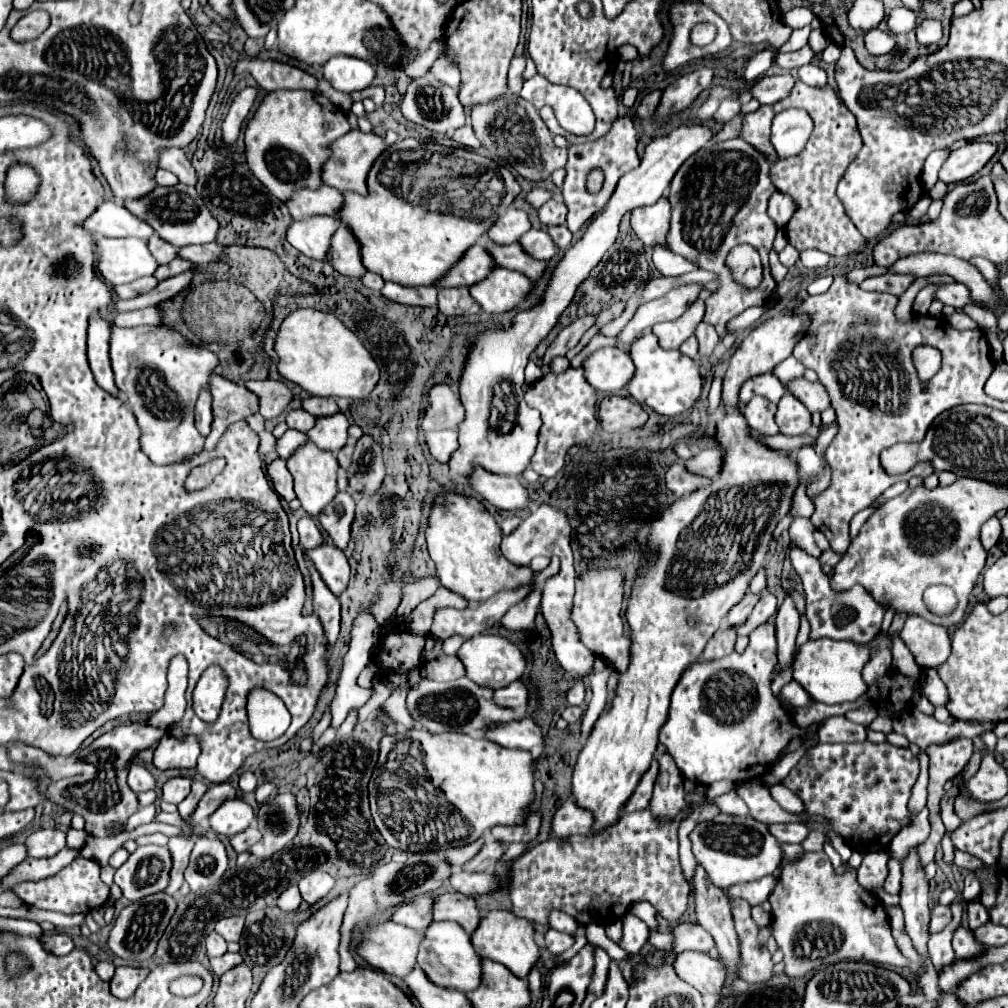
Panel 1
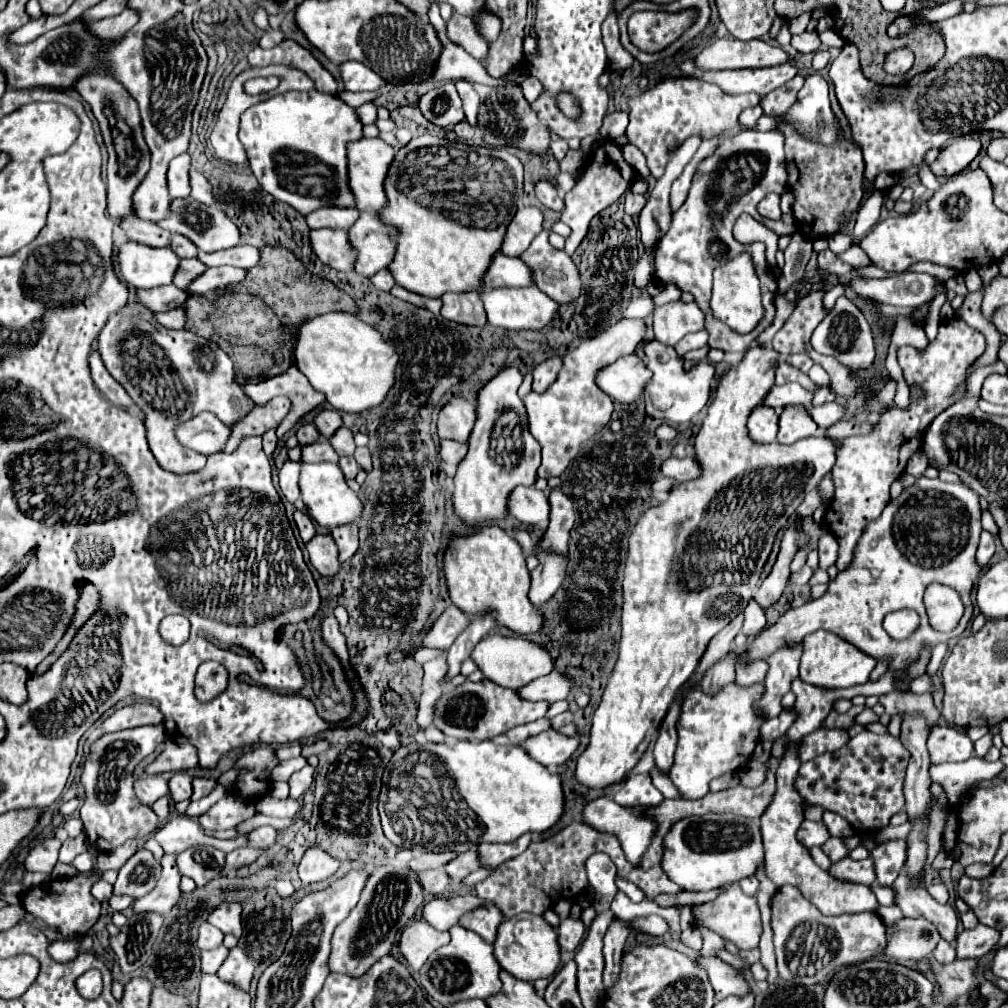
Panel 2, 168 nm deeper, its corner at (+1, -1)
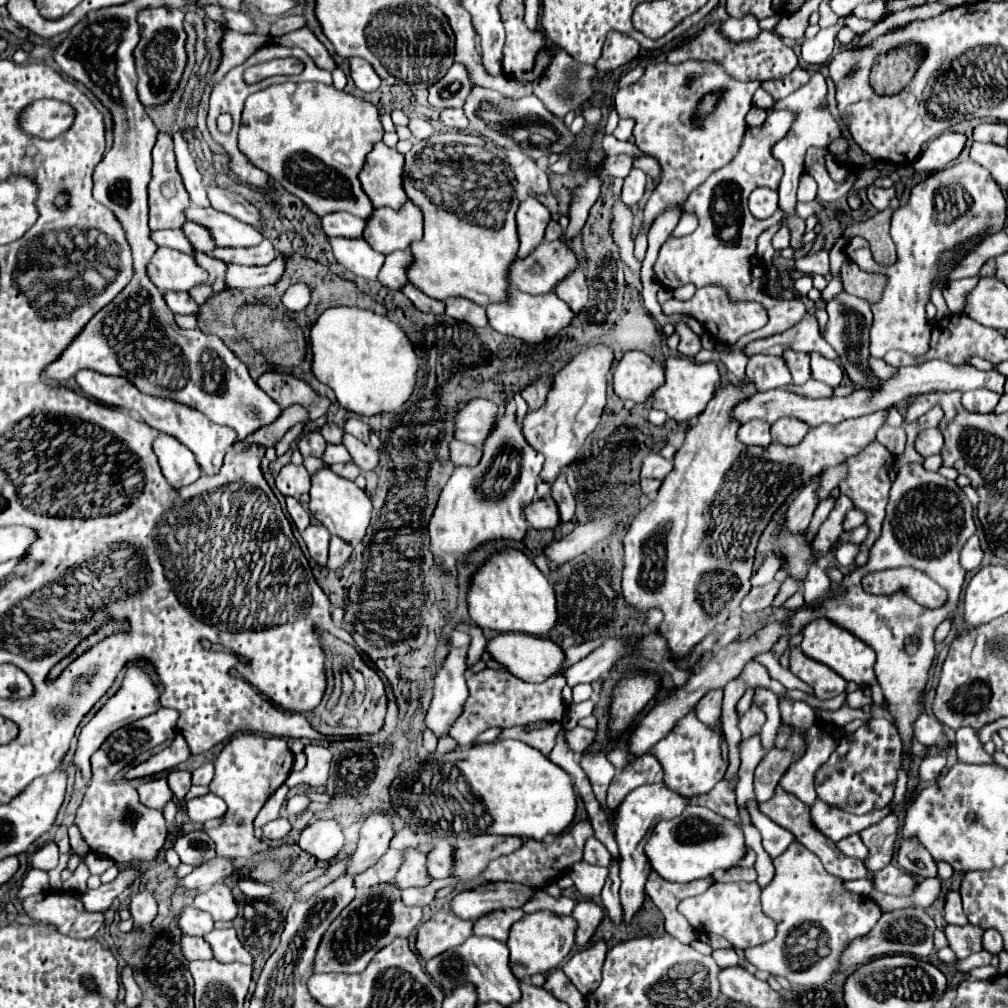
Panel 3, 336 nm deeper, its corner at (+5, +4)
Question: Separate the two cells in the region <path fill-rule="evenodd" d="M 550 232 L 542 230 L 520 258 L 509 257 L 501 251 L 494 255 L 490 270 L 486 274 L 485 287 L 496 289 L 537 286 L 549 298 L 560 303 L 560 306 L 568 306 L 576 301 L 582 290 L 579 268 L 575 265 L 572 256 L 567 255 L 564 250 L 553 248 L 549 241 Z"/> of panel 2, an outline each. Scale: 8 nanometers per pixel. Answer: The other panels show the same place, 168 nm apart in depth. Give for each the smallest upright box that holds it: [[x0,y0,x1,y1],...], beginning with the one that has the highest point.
[[520,230,582,306],[485,251,534,288]]

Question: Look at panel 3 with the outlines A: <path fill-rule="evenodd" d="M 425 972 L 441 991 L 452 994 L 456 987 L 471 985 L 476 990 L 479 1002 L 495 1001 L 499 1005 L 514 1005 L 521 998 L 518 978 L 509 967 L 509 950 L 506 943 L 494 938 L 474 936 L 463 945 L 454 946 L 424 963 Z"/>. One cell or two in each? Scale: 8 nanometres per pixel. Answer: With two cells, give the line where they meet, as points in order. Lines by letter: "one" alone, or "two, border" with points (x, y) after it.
A: one

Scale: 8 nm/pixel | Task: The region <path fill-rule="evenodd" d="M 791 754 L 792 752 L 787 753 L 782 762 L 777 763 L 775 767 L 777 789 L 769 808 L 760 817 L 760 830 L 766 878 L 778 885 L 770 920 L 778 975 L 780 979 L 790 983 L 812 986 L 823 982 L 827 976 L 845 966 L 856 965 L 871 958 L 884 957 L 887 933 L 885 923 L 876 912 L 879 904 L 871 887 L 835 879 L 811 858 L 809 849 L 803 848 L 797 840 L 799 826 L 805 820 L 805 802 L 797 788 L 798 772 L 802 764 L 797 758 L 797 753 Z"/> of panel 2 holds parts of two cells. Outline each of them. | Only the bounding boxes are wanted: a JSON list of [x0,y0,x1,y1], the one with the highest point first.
[[760,752,879,915],[770,884,886,986]]

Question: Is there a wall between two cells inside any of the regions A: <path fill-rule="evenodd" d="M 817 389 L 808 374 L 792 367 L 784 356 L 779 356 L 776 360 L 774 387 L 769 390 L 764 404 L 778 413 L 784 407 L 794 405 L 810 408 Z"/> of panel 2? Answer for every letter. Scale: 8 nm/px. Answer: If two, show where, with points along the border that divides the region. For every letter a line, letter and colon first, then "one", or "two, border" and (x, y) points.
A: two, border (774, 386), (784, 385), (789, 381), (796, 381), (806, 388), (815, 390)

